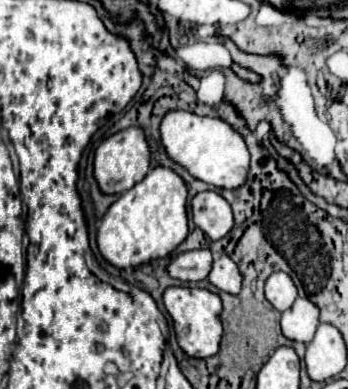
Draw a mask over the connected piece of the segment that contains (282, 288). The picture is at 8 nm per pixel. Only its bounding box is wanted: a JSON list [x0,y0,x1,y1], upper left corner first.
[265,271,297,311]

